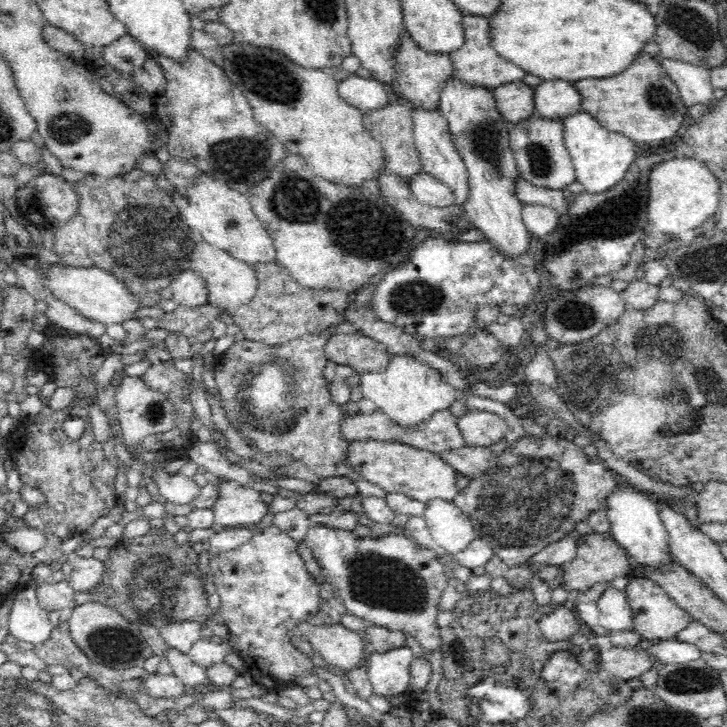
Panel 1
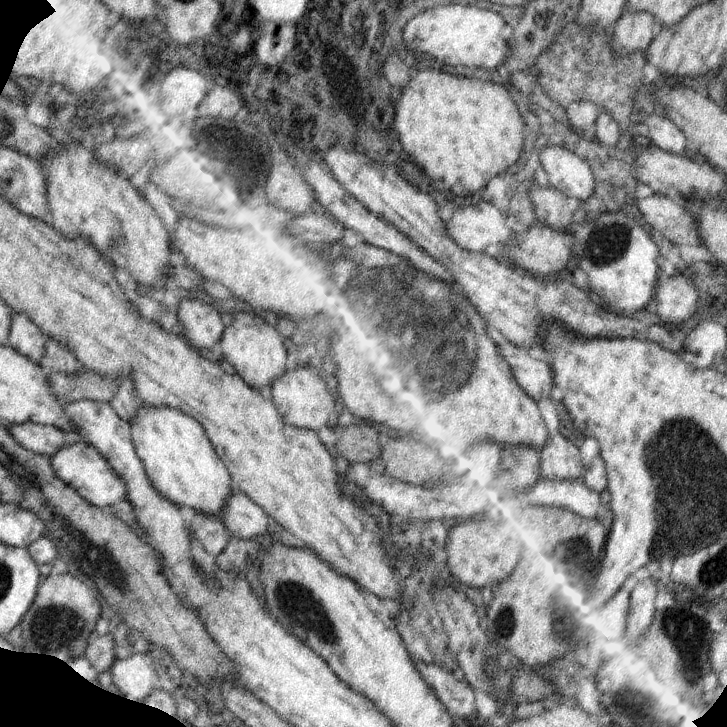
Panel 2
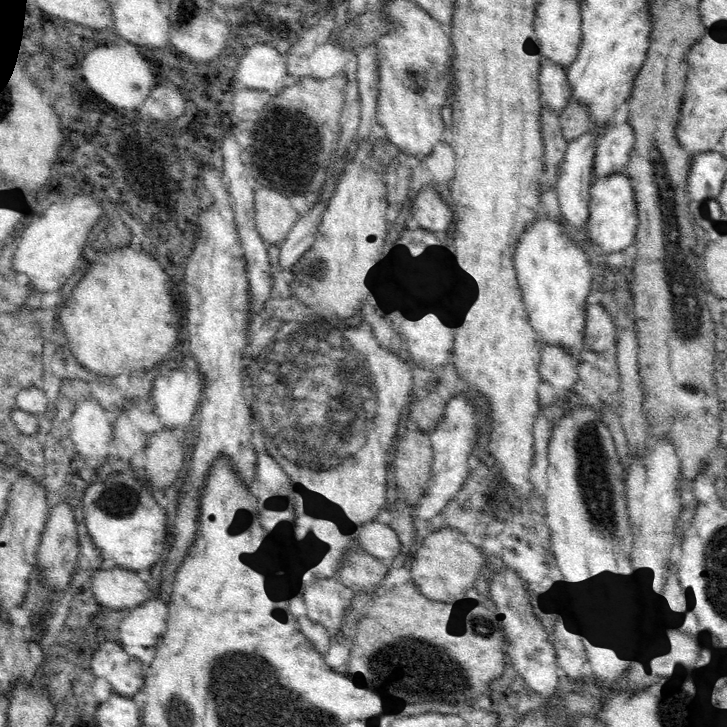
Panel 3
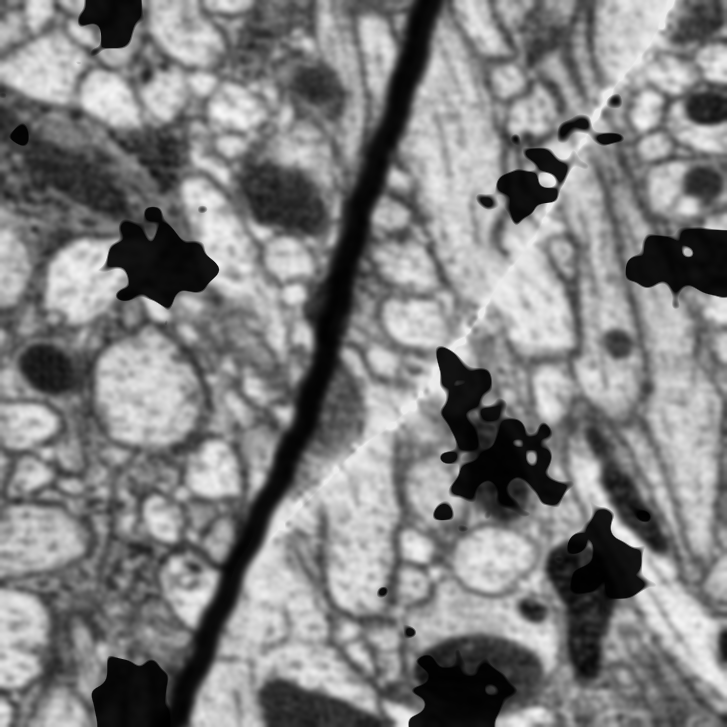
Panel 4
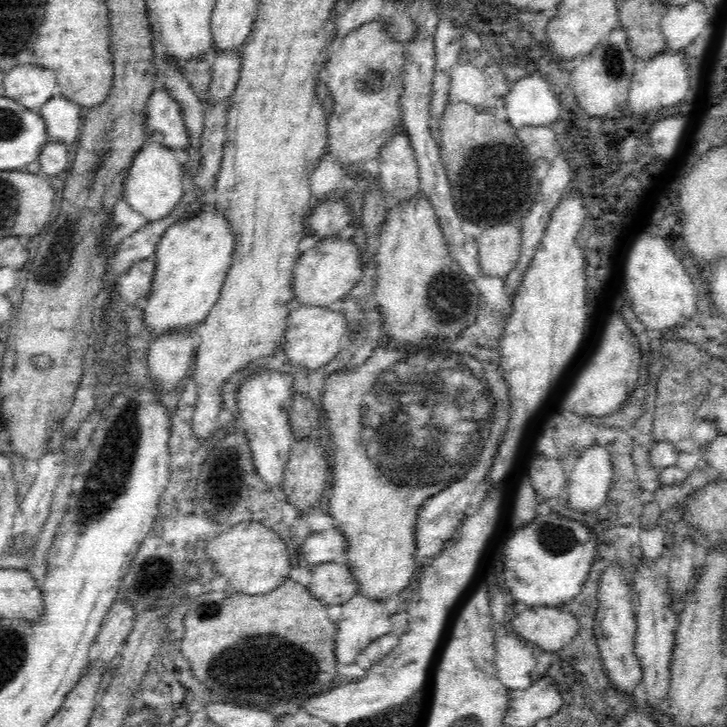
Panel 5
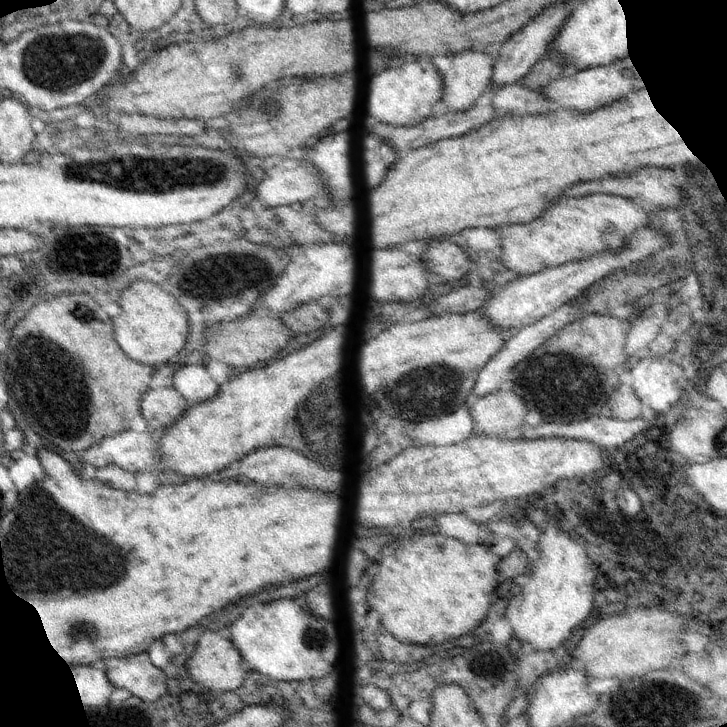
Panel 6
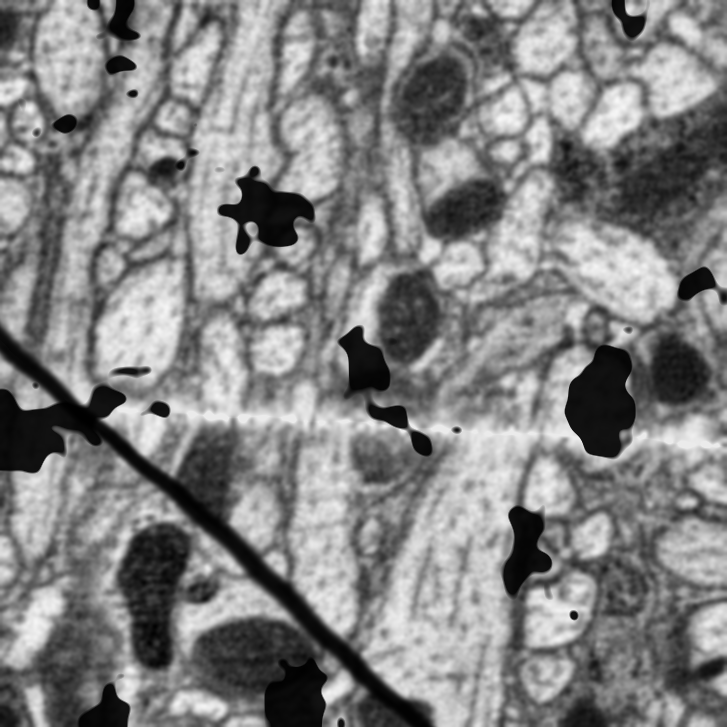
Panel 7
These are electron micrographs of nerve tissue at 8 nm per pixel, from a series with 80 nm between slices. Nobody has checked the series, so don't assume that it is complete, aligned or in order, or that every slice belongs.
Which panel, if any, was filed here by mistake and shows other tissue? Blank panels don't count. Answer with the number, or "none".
1

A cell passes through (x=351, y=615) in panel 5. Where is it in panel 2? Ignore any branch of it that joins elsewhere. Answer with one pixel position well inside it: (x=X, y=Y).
(x=561, y=457)

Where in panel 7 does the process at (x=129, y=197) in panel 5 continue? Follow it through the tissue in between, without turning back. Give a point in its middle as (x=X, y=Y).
(x=142, y=212)

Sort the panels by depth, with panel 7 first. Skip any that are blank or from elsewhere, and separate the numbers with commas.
7, 4, 6, 5, 3, 2

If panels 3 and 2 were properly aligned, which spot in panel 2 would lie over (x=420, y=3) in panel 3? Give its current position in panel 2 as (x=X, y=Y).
(x=51, y=196)

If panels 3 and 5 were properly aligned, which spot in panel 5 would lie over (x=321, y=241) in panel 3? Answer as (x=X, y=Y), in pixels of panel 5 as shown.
(x=445, y=259)

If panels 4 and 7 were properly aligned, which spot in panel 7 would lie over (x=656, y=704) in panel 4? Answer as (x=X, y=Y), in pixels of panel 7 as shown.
(x=83, y=684)

